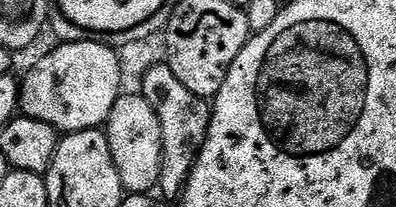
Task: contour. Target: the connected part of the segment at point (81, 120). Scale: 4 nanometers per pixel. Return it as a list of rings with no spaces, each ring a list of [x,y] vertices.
[[[92,42],[92,43],[61,43],[55,47],[50,53],[50,57],[42,57],[42,61],[31,64],[27,68],[28,76],[22,79],[20,83],[20,105],[19,110],[25,116],[34,121],[46,121],[46,125],[55,127],[61,133],[71,133],[74,131],[91,131],[100,129],[105,126],[110,117],[110,109],[114,109],[114,101],[118,101],[121,97],[120,90],[120,57],[119,54],[107,42]]]

